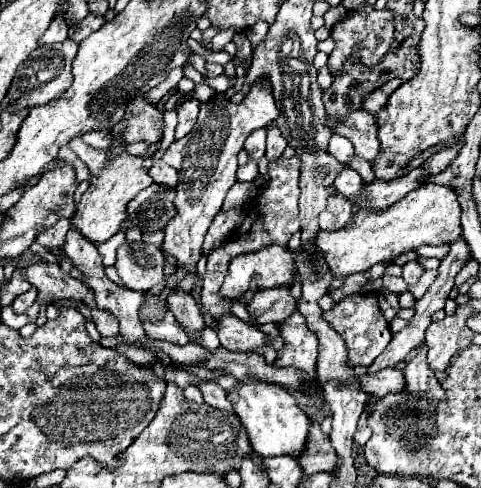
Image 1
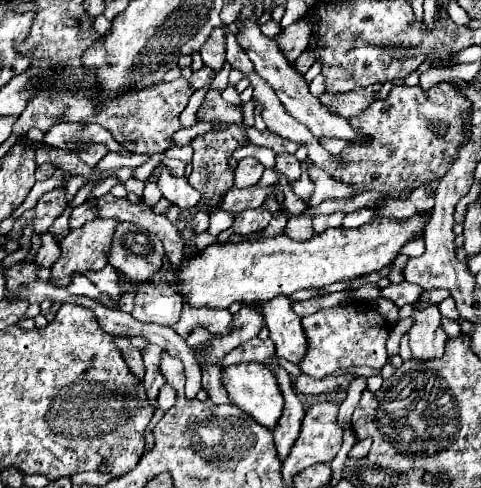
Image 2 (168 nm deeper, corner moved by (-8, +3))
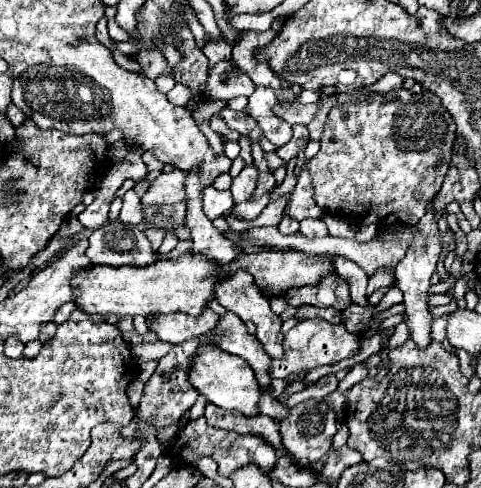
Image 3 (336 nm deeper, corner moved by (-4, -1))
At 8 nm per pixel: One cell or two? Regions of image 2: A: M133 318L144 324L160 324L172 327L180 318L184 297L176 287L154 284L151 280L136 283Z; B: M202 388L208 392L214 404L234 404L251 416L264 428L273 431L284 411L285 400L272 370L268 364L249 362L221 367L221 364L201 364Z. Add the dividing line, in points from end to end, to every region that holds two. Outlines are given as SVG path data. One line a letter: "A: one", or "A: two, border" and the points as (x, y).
A: one
B: two, border (221, 367), (220, 381), (230, 402)

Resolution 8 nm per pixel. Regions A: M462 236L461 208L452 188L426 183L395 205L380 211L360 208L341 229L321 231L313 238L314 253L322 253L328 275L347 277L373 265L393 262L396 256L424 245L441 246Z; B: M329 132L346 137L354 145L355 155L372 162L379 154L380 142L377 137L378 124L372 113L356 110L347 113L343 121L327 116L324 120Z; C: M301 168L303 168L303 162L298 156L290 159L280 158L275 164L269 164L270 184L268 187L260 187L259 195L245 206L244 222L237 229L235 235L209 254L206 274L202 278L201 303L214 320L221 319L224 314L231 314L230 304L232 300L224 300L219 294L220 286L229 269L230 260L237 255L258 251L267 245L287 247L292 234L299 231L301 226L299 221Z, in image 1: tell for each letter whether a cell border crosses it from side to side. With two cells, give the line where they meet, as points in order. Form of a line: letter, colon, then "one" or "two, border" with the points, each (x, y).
A: one
B: one
C: one

